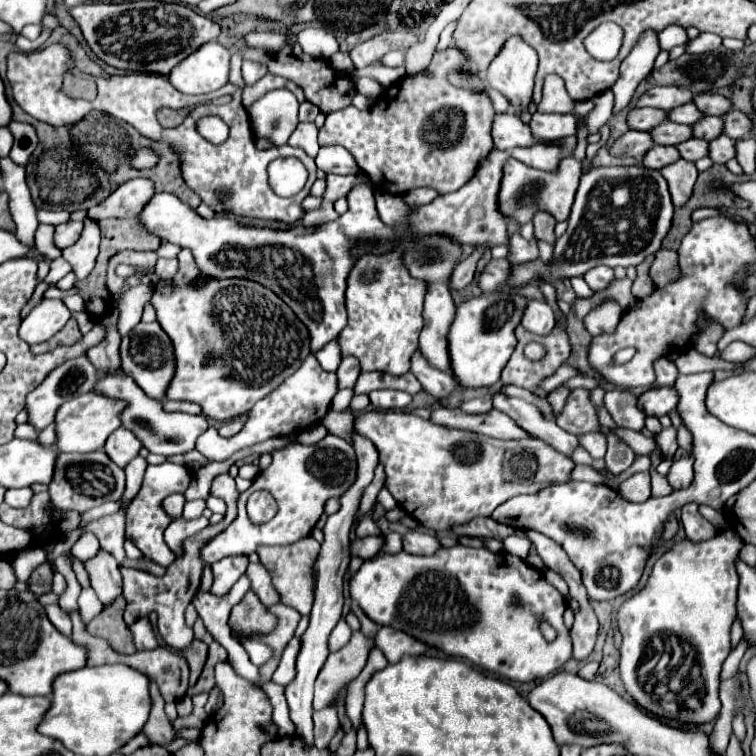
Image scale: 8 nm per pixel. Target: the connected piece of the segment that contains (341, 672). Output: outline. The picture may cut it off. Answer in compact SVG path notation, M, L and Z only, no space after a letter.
M353 632L347 646L329 654L329 666L323 666L315 680L315 698L313 710L329 708L335 704L339 694L353 682L367 662L367 654L373 648L373 638L365 638L359 632Z

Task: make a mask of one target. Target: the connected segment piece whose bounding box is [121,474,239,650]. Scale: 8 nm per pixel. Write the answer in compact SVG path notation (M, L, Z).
M219 474L215 480L213 480L213 486L211 486L211 496L217 496L221 500L225 500L227 504L227 514L225 518L219 522L219 524L213 524L213 526L207 526L205 530L197 532L195 536L187 538L185 540L185 554L183 558L177 558L165 572L163 578L157 578L153 574L147 574L147 572L141 572L141 570L133 570L133 568L121 568L121 574L123 574L123 596L127 600L127 608L125 608L125 622L127 624L133 624L137 618L143 618L147 616L149 612L157 612L161 616L161 624L159 624L159 632L162 639L167 646L175 648L175 650L185 650L189 646L189 642L193 640L193 630L187 628L185 624L185 608L189 606L189 602L193 600L195 592L199 590L199 582L201 582L201 574L205 570L205 564L201 562L201 546L205 546L205 542L209 542L211 538L215 538L219 532L223 532L237 516L237 488L235 488L235 480L229 476L229 474Z

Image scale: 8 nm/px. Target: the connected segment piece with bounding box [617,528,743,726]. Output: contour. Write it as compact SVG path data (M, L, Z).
M731 528L719 532L715 538L701 544L693 544L689 540L677 542L655 562L643 590L627 598L621 604L621 610L617 610L619 630L623 634L619 672L625 690L643 710L661 718L669 718L659 708L659 704L653 702L649 694L641 690L637 682L637 662L641 662L641 650L645 650L645 642L653 638L653 634L671 632L685 638L685 642L693 642L693 648L697 650L699 658L697 662L701 662L701 678L705 678L705 696L701 700L701 708L681 710L677 720L685 724L703 726L717 718L717 690L721 682L719 674L727 654L731 652L729 628L737 616L735 606L737 606L739 576L735 572L735 560L741 546L743 540Z

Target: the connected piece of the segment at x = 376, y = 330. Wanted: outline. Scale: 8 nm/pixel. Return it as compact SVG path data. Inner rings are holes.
M393 250L381 256L367 254L358 259L347 278L345 298L349 324L337 338L341 356L355 356L363 372L383 372L393 376L409 372L409 362L417 350L417 338L423 328L421 312L427 288L429 284L425 280L417 280L409 274L401 258L401 250ZM369 268L379 268L381 276L377 282L363 284L359 274Z

